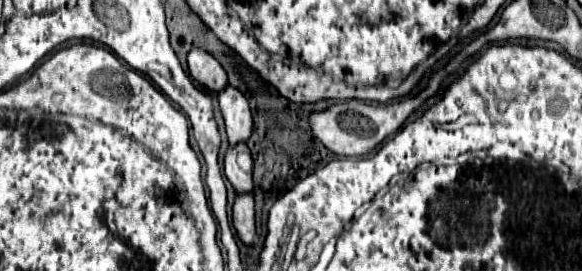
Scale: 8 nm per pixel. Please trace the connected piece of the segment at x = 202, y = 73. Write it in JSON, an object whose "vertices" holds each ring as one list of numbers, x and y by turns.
{"vertices":[[193,48,189,52,187,64,189,64,189,74,199,84,203,84,205,88,209,88,209,90,213,90,217,94,229,84,223,66,209,52,205,52,201,48]]}

